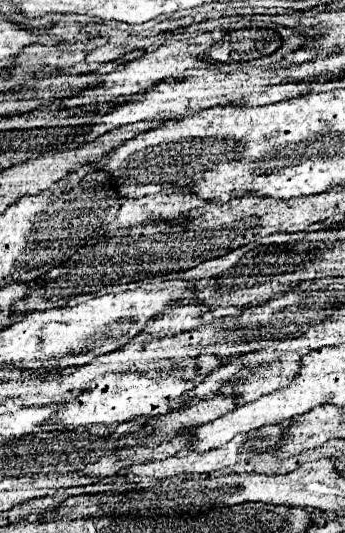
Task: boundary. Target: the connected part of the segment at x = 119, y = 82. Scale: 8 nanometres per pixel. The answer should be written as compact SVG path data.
M206 31L200 33L192 39L184 39L184 41L170 41L160 45L156 51L142 55L136 61L126 63L124 69L120 71L112 71L108 75L104 75L100 79L100 83L92 89L84 89L80 95L70 97L70 99L62 99L62 107L76 107L76 105L88 105L88 103L100 103L100 101L114 101L114 97L122 97L122 95L132 95L138 91L146 91L146 87L154 87L154 83L160 83L162 79L170 77L170 75L178 75L186 69L196 67L196 55L202 57L202 51L206 51L206 47L210 47L210 43L214 43L214 39L218 39L218 33L222 31Z

